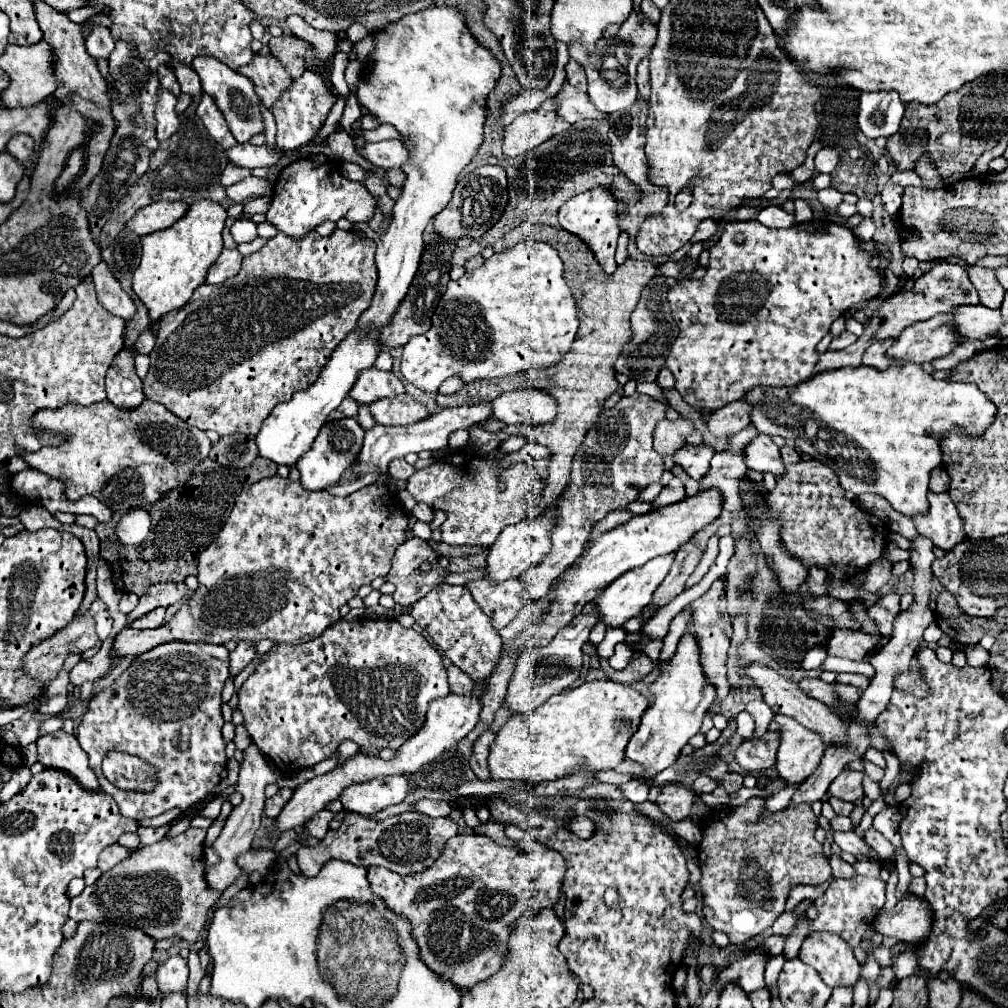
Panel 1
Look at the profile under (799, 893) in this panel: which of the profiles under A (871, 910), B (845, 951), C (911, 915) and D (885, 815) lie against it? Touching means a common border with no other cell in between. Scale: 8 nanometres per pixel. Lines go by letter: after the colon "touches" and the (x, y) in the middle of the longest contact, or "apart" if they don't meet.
A: touches (825, 891)
B: apart
C: apart
D: apart

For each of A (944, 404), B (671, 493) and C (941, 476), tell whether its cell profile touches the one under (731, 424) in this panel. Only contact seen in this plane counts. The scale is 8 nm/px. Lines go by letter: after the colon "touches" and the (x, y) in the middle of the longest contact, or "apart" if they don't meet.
A: touches (751, 408)
B: apart
C: apart

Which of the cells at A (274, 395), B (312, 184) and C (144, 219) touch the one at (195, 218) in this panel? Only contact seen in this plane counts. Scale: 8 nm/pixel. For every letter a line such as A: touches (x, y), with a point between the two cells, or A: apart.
A: touches (184, 304)
B: apart
C: touches (170, 226)

